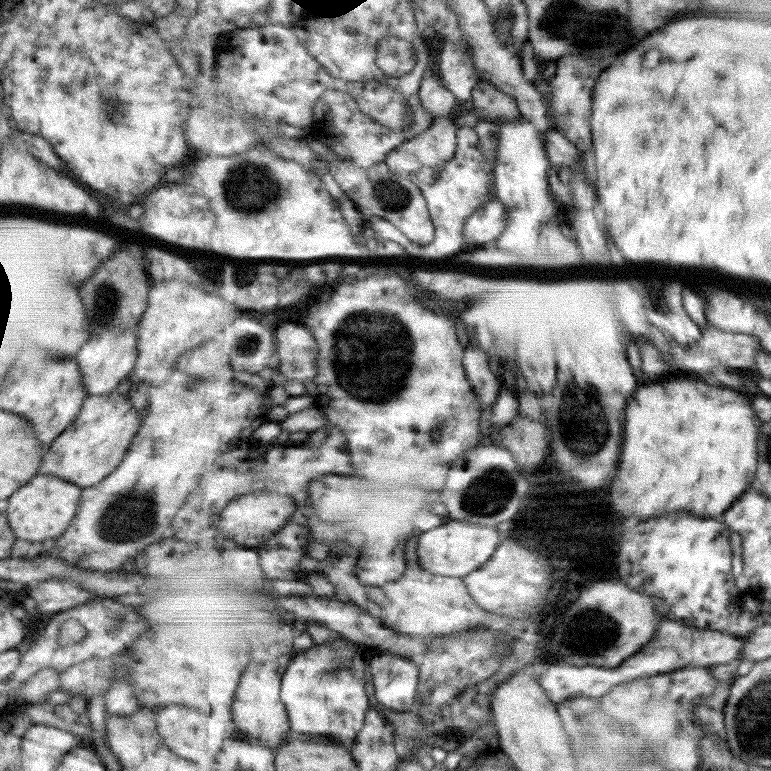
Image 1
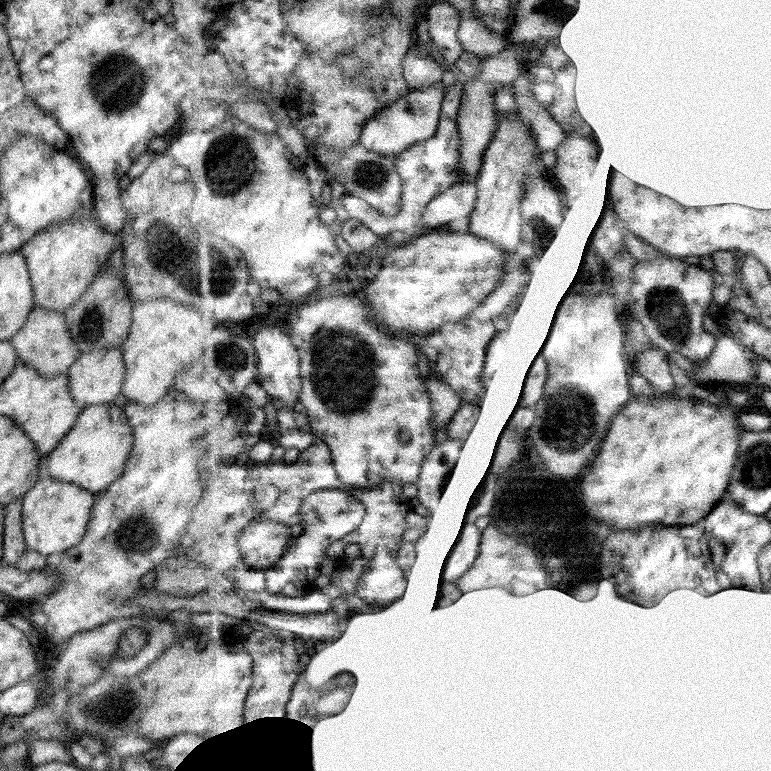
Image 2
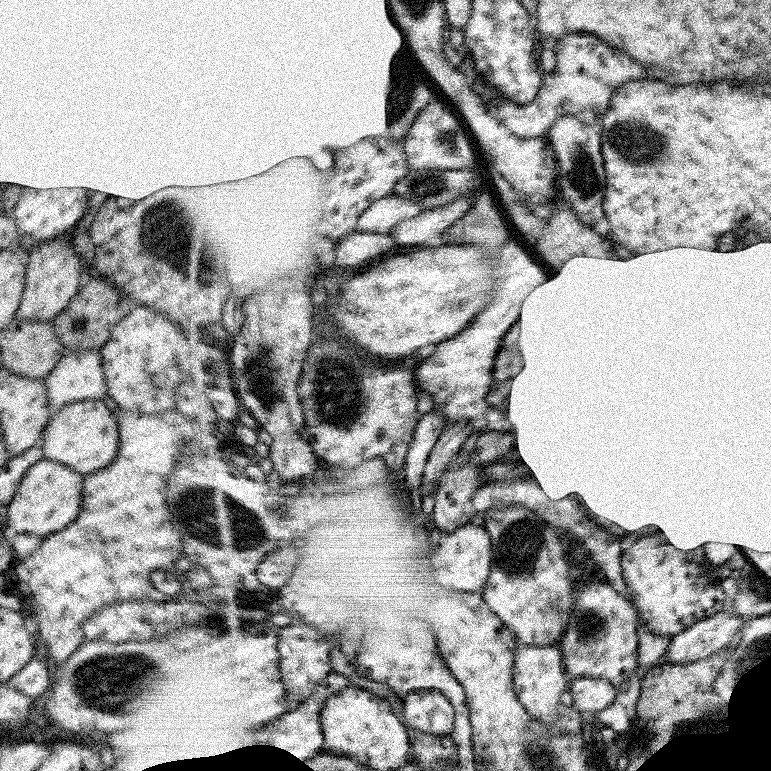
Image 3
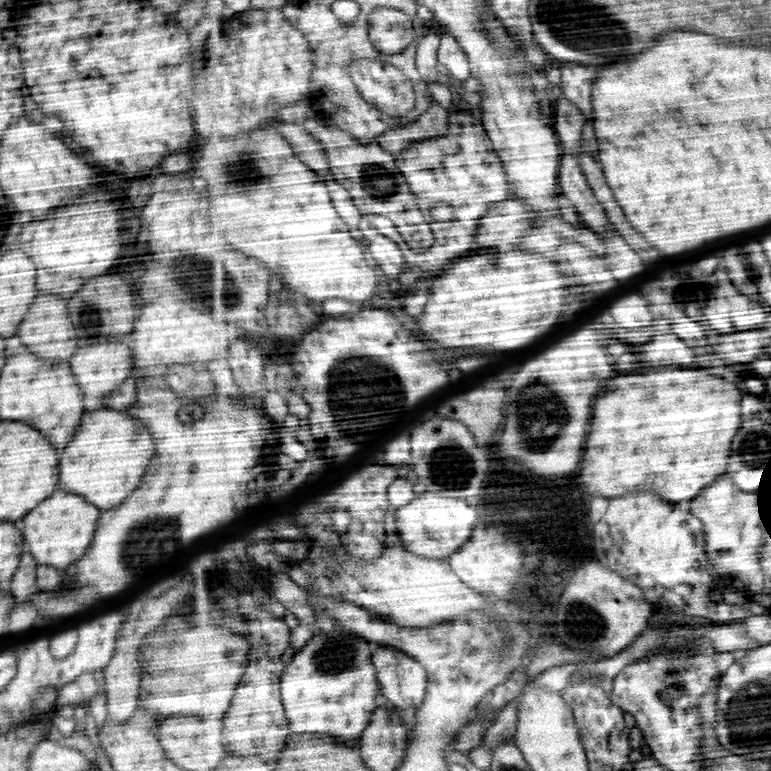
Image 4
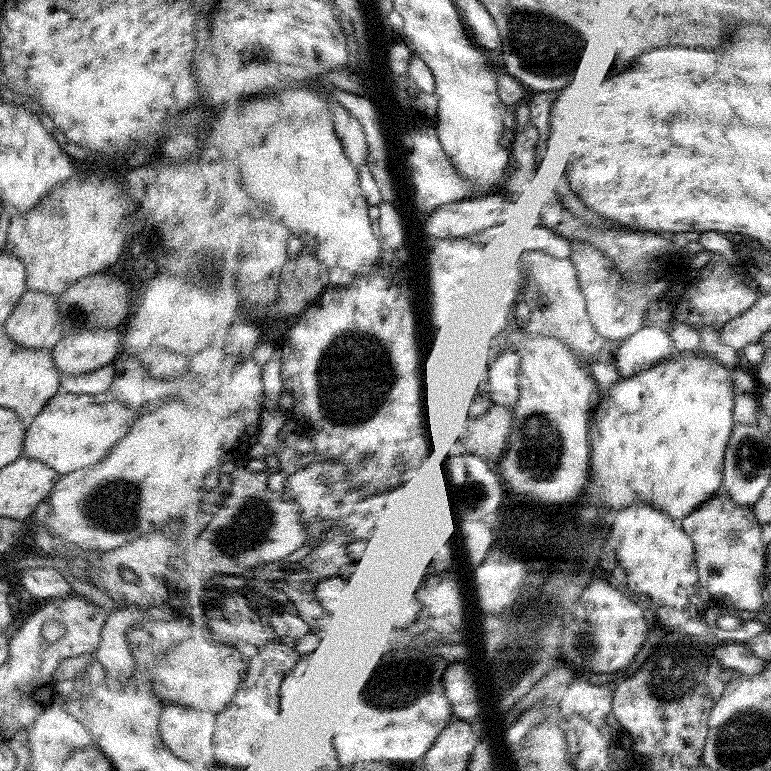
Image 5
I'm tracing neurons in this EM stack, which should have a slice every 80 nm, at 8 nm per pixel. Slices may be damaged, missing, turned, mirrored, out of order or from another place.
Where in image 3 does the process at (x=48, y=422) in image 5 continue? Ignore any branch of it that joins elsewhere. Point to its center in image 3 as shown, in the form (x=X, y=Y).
(x=83, y=434)

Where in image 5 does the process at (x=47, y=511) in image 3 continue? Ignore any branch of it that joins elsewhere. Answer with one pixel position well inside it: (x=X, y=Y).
(x=11, y=491)

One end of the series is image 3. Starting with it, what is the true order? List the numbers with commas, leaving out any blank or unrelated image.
3, 2, 1, 4, 5

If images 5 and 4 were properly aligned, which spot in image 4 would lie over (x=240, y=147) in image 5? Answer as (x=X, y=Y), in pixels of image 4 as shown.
(x=223, y=183)

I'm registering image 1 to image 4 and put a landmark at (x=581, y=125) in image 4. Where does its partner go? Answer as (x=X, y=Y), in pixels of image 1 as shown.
(x=575, y=121)

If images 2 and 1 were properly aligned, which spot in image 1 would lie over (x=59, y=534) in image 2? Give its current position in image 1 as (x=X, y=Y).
(x=47, y=529)

